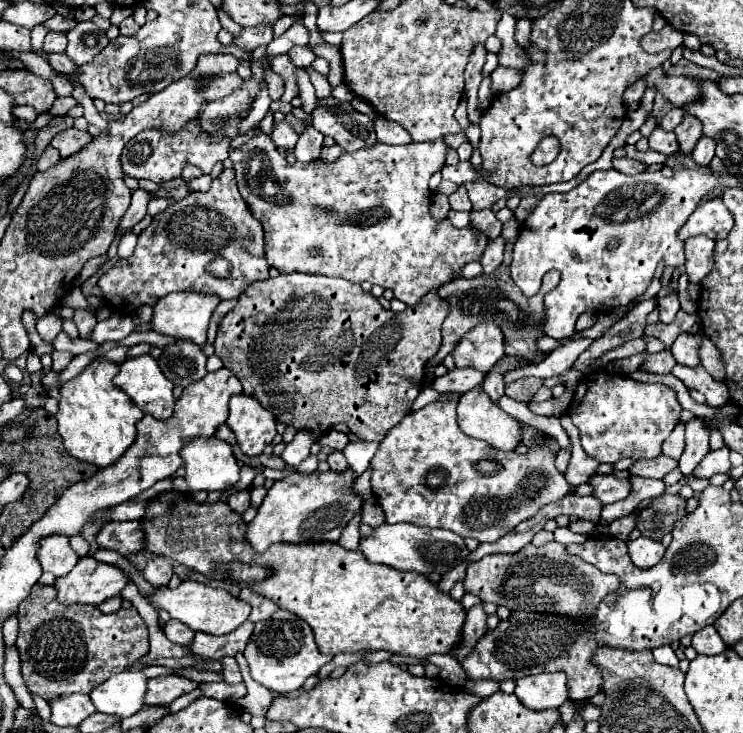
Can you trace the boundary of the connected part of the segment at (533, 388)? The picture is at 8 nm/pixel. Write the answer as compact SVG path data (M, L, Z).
M524 377L524 379L518 379L518 381L512 381L506 385L506 395L516 399L516 401L522 401L522 403L528 403L536 391L542 387L542 379L536 379L536 377Z

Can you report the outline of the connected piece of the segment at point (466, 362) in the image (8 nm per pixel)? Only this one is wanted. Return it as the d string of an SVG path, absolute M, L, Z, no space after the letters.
M480 323L468 331L452 351L456 367L474 367L488 373L504 357L504 337L494 323Z

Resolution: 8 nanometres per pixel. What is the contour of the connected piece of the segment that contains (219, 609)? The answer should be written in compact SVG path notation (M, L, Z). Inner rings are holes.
M184 581L180 583L176 589L156 589L150 597L152 605L156 609L166 609L170 613L172 619L178 619L180 623L188 625L192 631L202 631L202 633L210 633L210 635L226 635L230 631L234 631L238 625L242 625L252 607L244 601L240 601L238 597L230 595L226 589L220 587L210 587L198 581Z

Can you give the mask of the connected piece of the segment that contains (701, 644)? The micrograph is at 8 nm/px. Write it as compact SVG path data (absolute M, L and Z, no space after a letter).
M712 625L700 629L700 633L692 635L692 647L696 649L696 653L702 653L702 655L718 655L726 649L722 637L718 635L718 631Z

